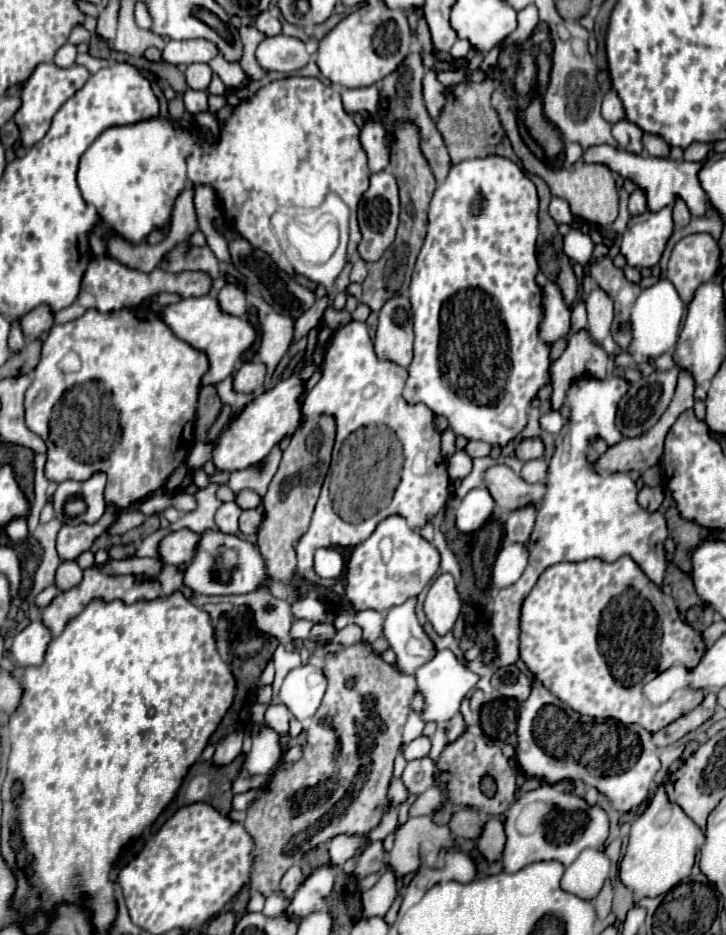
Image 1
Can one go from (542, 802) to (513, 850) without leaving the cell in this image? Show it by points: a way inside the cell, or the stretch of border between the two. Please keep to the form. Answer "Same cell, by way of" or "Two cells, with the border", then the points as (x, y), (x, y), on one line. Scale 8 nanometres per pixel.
Same cell, by way of (538, 833)

